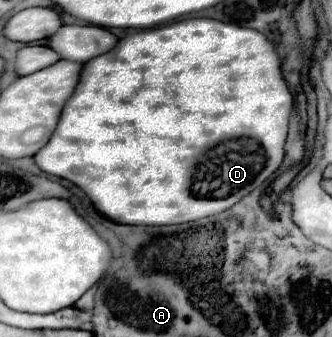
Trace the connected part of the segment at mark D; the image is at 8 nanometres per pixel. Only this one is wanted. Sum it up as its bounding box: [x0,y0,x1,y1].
[34,18,294,226]

